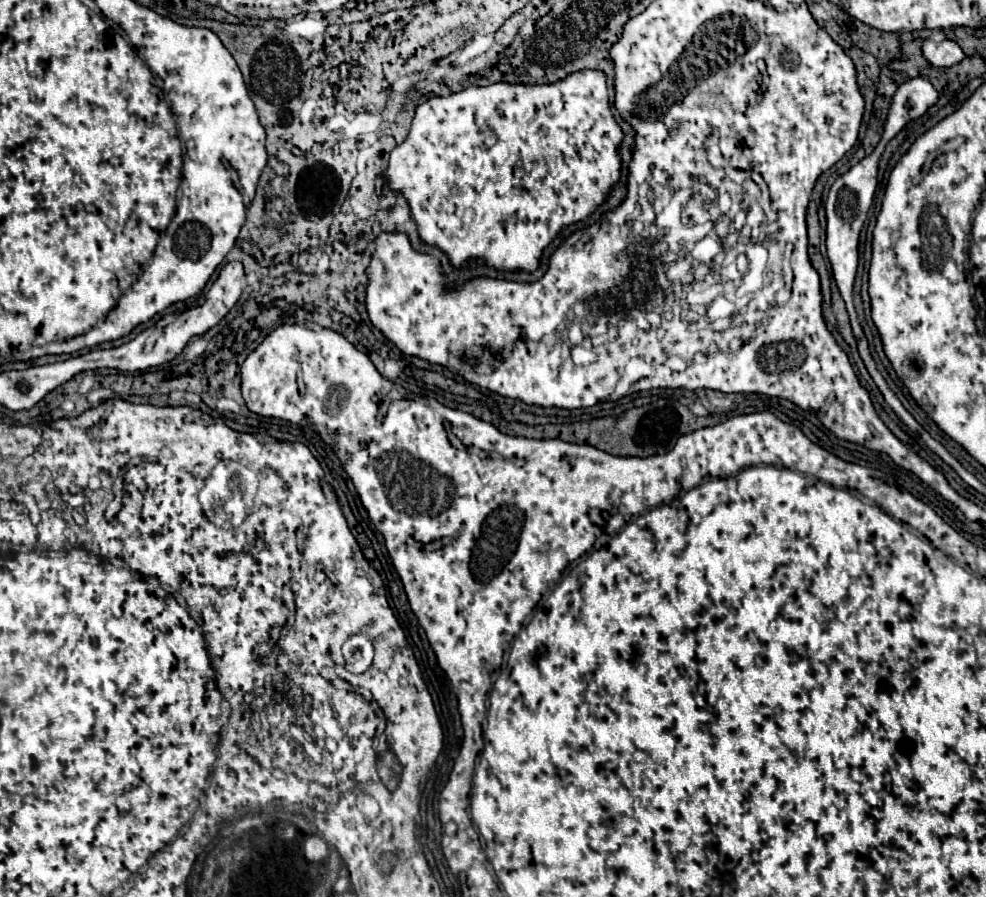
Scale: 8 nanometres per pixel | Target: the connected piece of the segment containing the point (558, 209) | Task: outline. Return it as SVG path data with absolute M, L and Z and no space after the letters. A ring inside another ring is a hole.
M576 72L574 76L566 76L566 80L560 80L558 84L542 84L538 88L534 86L526 88L524 84L504 84L504 82L484 86L484 88L466 88L446 98L430 98L428 102L416 108L416 116L414 116L408 140L396 146L390 154L392 188L400 190L406 196L412 216L418 224L420 238L428 244L436 244L438 248L442 248L454 266L468 266L470 258L484 258L492 268L498 268L498 270L534 272L538 268L542 248L556 238L560 228L590 216L594 208L604 202L612 184L618 182L620 160L618 160L616 148L620 142L622 142L622 130L618 122L612 118L606 78L602 72Z

